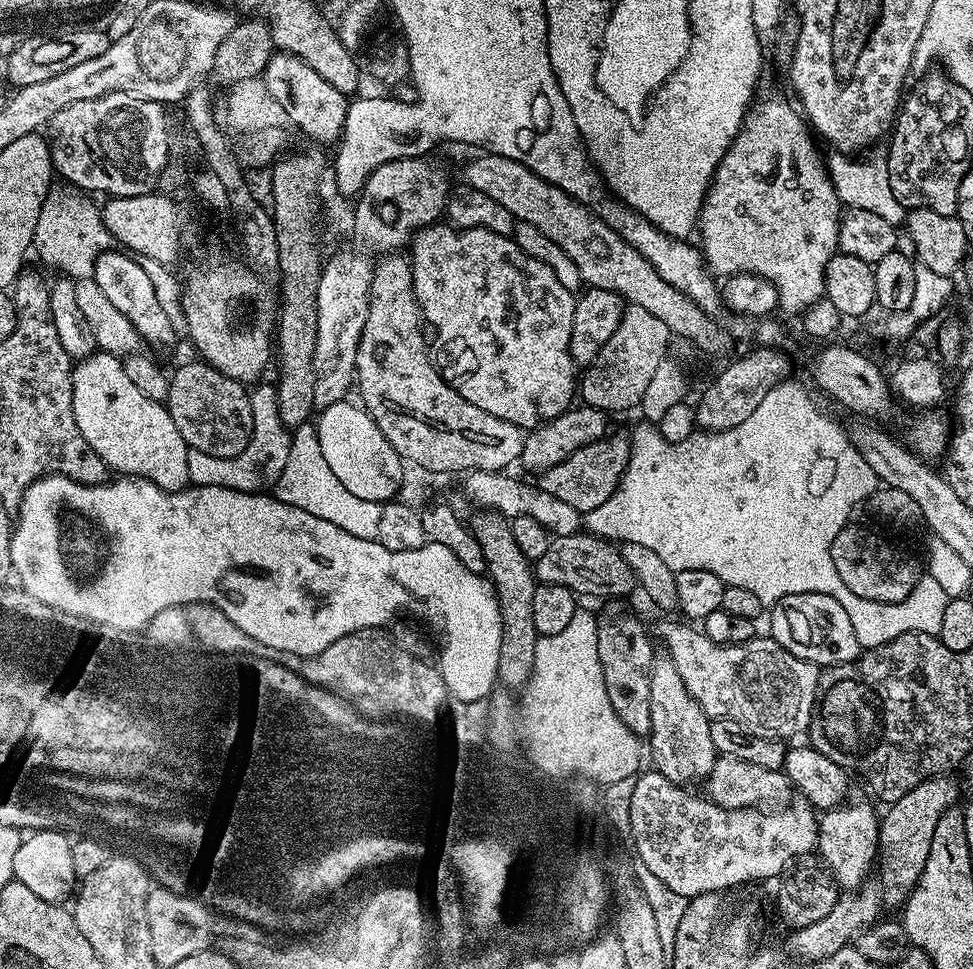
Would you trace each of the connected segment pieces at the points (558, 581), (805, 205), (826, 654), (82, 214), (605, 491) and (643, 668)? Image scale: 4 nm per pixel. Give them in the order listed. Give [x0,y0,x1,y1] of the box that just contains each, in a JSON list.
[[534,534,637,597],[698,100,842,318],[770,592,862,666],[33,193,114,280],[538,435,632,514],[598,616,652,737]]

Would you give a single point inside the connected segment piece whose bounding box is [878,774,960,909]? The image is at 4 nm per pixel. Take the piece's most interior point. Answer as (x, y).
(908, 831)

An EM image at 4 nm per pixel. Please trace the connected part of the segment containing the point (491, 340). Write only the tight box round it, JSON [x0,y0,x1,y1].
[410,222,578,430]

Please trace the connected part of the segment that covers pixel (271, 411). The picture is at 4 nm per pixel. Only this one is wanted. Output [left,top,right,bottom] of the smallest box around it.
[186,391,292,492]

